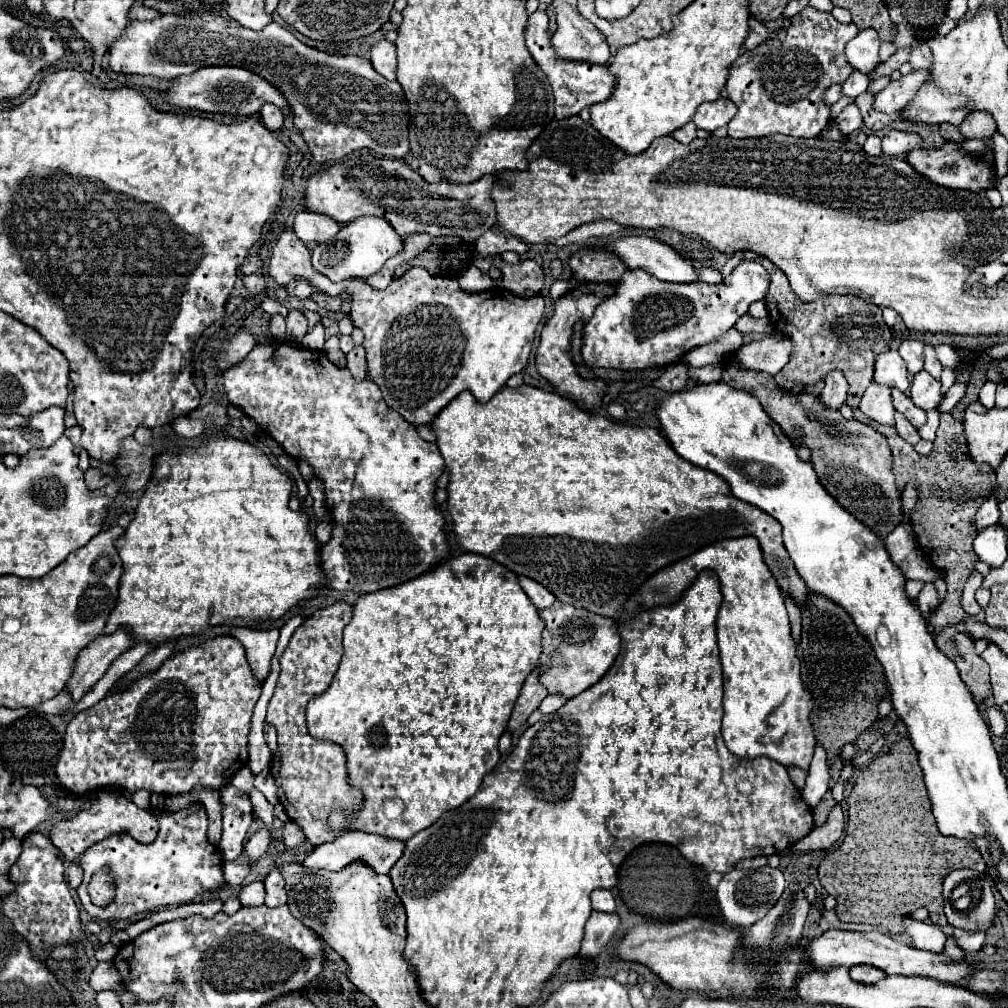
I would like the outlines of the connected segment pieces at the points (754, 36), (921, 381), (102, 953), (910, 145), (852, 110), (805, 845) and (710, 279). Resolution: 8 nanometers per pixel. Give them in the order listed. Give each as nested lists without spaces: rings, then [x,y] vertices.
[[[751,17],[749,19],[749,35],[745,39],[745,49],[747,51],[755,49],[757,45],[761,45],[767,39],[767,35],[769,35],[769,31],[765,29],[765,25],[761,21],[757,21],[755,17]]]
[[[919,371],[913,377],[913,381],[911,381],[909,397],[923,411],[937,409],[937,405],[943,399],[943,395],[941,395],[941,381],[933,379],[927,371]]]
[[[105,943],[105,945],[99,945],[97,949],[95,949],[95,959],[97,961],[113,961],[113,957],[117,955],[117,947],[115,945],[111,945],[111,943]]]
[[[889,131],[883,137],[883,153],[889,157],[901,157],[909,151],[925,149],[921,135],[917,133],[905,133],[905,131]]]
[[[847,105],[835,119],[835,125],[841,129],[843,135],[853,135],[855,131],[859,131],[863,127],[863,117],[857,105]]]
[[[837,803],[831,809],[831,813],[827,815],[827,821],[823,825],[815,827],[807,837],[797,841],[793,845],[793,851],[805,853],[805,851],[813,851],[813,849],[827,849],[827,847],[831,847],[841,837],[843,827],[845,827],[843,807],[841,807],[841,803]]]
[[[697,269],[695,273],[697,273],[697,279],[705,281],[705,283],[721,283],[723,281],[721,273],[715,269]]]

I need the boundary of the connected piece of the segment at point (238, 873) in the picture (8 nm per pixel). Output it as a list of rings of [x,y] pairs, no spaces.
[[[241,855],[237,861],[227,861],[227,863],[223,865],[223,875],[225,875],[227,887],[239,889],[239,887],[245,883],[245,879],[247,879],[247,875],[249,875],[251,870],[251,867],[247,865],[247,861],[245,861],[243,855]]]

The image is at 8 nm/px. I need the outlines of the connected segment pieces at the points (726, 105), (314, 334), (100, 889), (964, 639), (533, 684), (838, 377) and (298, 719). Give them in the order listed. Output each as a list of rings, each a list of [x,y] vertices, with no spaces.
[[[717,99],[717,101],[709,101],[709,103],[701,103],[697,107],[697,113],[693,117],[693,123],[699,129],[705,131],[715,131],[723,125],[727,125],[737,113],[737,107],[731,99]]]
[[[319,321],[305,337],[303,337],[303,341],[301,341],[301,345],[303,347],[307,347],[307,349],[323,349],[323,343],[325,343],[325,327],[323,327],[323,323]]]
[[[107,869],[99,871],[97,875],[93,875],[91,883],[89,883],[89,895],[91,901],[99,907],[105,907],[107,903],[113,901],[113,879],[107,875]]]
[[[947,627],[935,635],[935,643],[941,653],[945,653],[959,669],[963,683],[969,687],[975,703],[981,703],[989,695],[989,667],[975,653],[973,637],[957,627]]]
[[[535,669],[523,683],[523,689],[519,693],[519,699],[513,707],[513,713],[511,713],[511,719],[509,719],[509,725],[511,725],[511,733],[517,731],[521,725],[525,725],[527,717],[539,707],[539,703],[547,697],[547,691],[539,685],[539,669]]]
[[[831,371],[825,377],[825,387],[819,395],[819,399],[823,401],[823,405],[827,405],[827,409],[839,409],[845,403],[847,397],[847,381],[843,377],[843,373],[839,371]]]
[[[337,601],[325,609],[315,611],[291,637],[287,649],[283,651],[279,663],[281,673],[275,687],[275,695],[269,701],[267,721],[277,729],[279,747],[271,759],[271,773],[277,785],[279,803],[285,807],[285,813],[291,821],[295,821],[307,841],[317,847],[321,843],[335,841],[337,837],[349,833],[351,829],[335,831],[329,827],[331,813],[345,813],[347,817],[355,817],[357,805],[361,805],[363,795],[357,787],[349,785],[347,777],[347,755],[339,749],[337,743],[321,741],[309,735],[305,725],[305,709],[307,703],[325,693],[329,687],[337,665],[343,655],[341,633],[353,615],[353,607],[345,601]]]

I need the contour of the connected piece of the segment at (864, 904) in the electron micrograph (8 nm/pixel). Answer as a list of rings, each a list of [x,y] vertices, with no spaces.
[[[909,737],[897,741],[887,753],[871,761],[865,769],[859,771],[855,787],[847,799],[849,803],[849,821],[847,821],[847,835],[839,849],[827,853],[821,859],[817,869],[819,883],[823,889],[835,897],[837,907],[835,913],[841,921],[847,923],[869,923],[879,925],[891,935],[903,933],[901,917],[911,915],[917,907],[927,907],[931,921],[935,925],[945,927],[947,919],[943,913],[943,879],[961,867],[971,867],[985,871],[985,859],[979,853],[977,845],[969,839],[945,837],[937,829],[937,821],[931,813],[931,801],[927,795],[927,787],[923,781],[923,771],[919,767],[917,751],[911,745]]]

